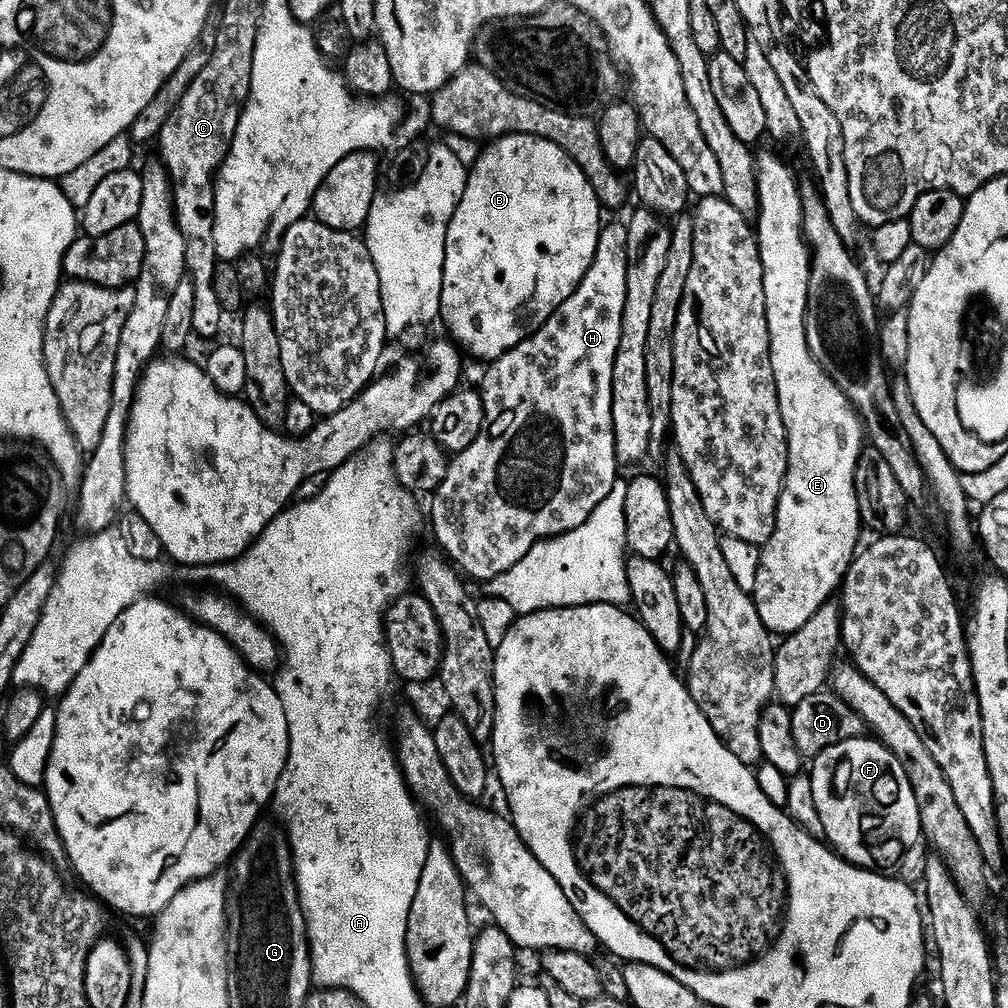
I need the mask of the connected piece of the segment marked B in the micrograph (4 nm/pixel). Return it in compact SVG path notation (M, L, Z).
M519 134L502 136L498 140L491 141L481 151L476 164L469 171L466 190L454 210L446 234L446 258L442 274L439 319L444 320L445 326L448 327L449 334L447 333L447 335L467 355L469 352L474 359L484 360L483 362L497 360L498 357L505 356L506 353L518 347L522 341L528 339L533 332L537 332L556 313L558 306L562 306L566 302L566 298L570 298L570 294L576 292L582 278L590 270L590 266L594 262L594 254L598 250L598 238L602 227L600 215L602 215L600 203L594 194L594 188L590 186L590 182L586 178L586 174L561 148L554 146L554 142L543 140L537 136Z

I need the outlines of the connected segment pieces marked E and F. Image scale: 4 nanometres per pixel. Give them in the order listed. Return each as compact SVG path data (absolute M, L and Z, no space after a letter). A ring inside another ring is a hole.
M759 153L756 162L756 182L760 207L754 220L756 245L760 248L764 289L766 290L766 322L770 330L770 362L782 410L782 422L788 435L788 473L776 511L776 529L763 545L760 569L754 581L756 609L768 631L780 638L802 630L806 622L837 595L848 567L858 555L860 544L860 511L856 497L856 467L866 447L864 421L855 408L824 372L812 356L806 338L804 319L808 313L808 283L812 273L812 258L802 226L802 190L796 186L791 172L776 156Z
M876 738L847 740L838 746L822 750L811 761L810 775L814 786L814 802L822 818L824 836L827 843L839 855L857 868L869 870L892 870L904 856L907 848L912 848L922 840L918 804L914 790L903 774L902 766L894 754Z

